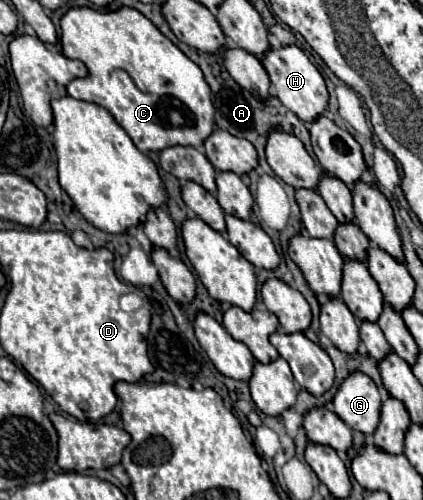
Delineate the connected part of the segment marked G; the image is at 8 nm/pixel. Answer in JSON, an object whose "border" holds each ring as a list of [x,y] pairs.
{"border":[[[354,370],[334,396],[334,412],[354,430],[372,434],[378,426],[382,398],[376,384],[364,372]]]}

